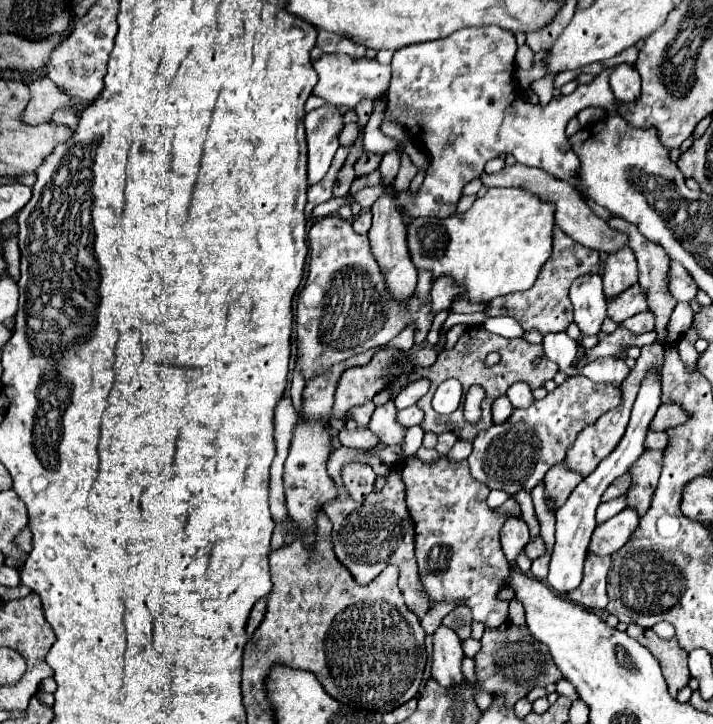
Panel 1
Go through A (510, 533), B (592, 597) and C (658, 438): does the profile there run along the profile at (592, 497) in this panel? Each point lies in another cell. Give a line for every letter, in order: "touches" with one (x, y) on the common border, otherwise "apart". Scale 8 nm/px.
A: apart
B: touches (582, 577)
C: touches (644, 439)

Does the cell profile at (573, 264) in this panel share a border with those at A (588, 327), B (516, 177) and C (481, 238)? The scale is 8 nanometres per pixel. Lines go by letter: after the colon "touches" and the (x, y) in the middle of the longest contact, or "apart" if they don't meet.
A: touches (570, 287)
B: touches (578, 241)
C: touches (536, 277)

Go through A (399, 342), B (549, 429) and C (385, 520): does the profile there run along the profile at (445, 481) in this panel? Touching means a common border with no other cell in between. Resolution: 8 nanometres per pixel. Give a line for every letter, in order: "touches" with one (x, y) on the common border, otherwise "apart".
A: apart
B: touches (475, 478)
C: touches (414, 535)

